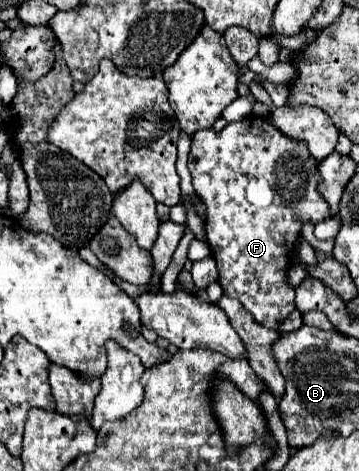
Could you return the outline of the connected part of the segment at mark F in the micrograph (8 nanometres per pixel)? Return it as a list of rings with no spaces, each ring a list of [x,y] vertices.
[[[246,115],[244,121],[240,119],[236,123],[228,123],[218,133],[214,129],[194,133],[188,169],[194,193],[206,205],[206,241],[212,247],[212,257],[218,267],[218,283],[224,295],[238,299],[260,325],[280,329],[282,321],[296,309],[294,287],[288,283],[288,267],[292,251],[296,251],[300,241],[302,225],[316,225],[330,217],[330,205],[318,191],[318,161],[310,155],[306,141],[284,135],[266,117]]]

